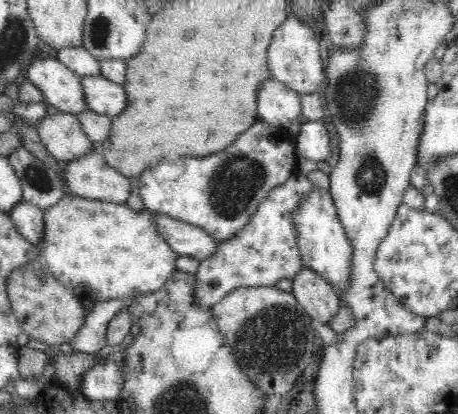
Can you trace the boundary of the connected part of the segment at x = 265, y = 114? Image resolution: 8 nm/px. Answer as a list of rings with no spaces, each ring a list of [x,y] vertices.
[[[277,79],[265,80],[257,92],[259,119],[285,129],[301,116],[301,94]]]

